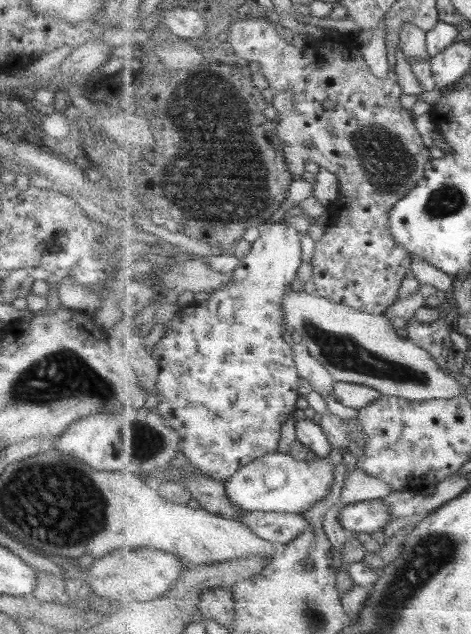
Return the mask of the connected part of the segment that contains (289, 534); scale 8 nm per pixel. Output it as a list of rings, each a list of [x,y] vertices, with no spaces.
[[[244,511],[239,521],[260,538],[278,544],[282,548],[297,539],[309,527],[305,516],[292,513]]]

